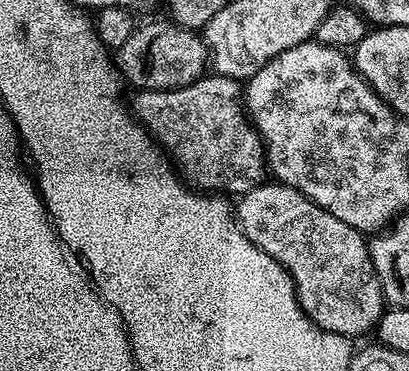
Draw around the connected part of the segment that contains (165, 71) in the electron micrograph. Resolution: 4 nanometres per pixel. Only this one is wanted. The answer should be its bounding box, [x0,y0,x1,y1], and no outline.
[117,20,208,91]

